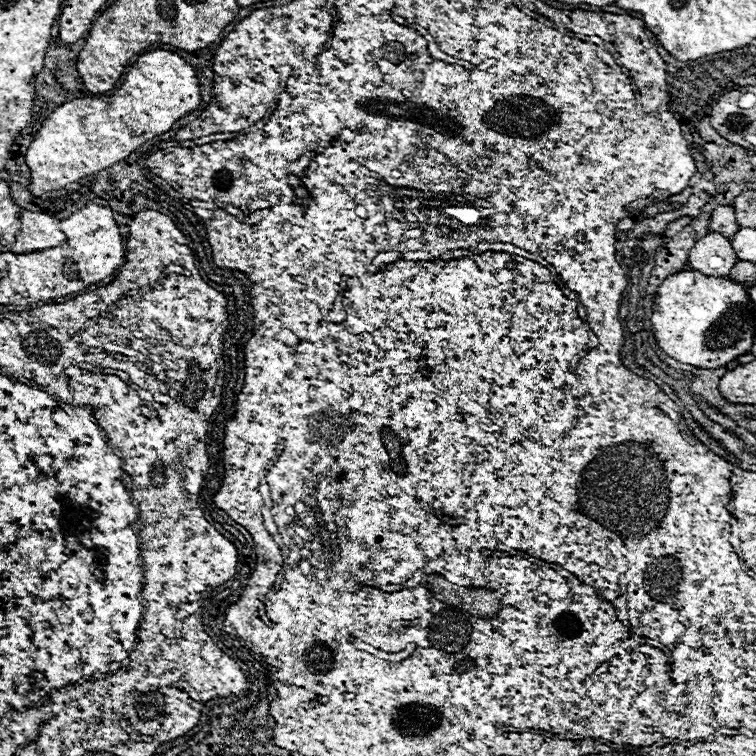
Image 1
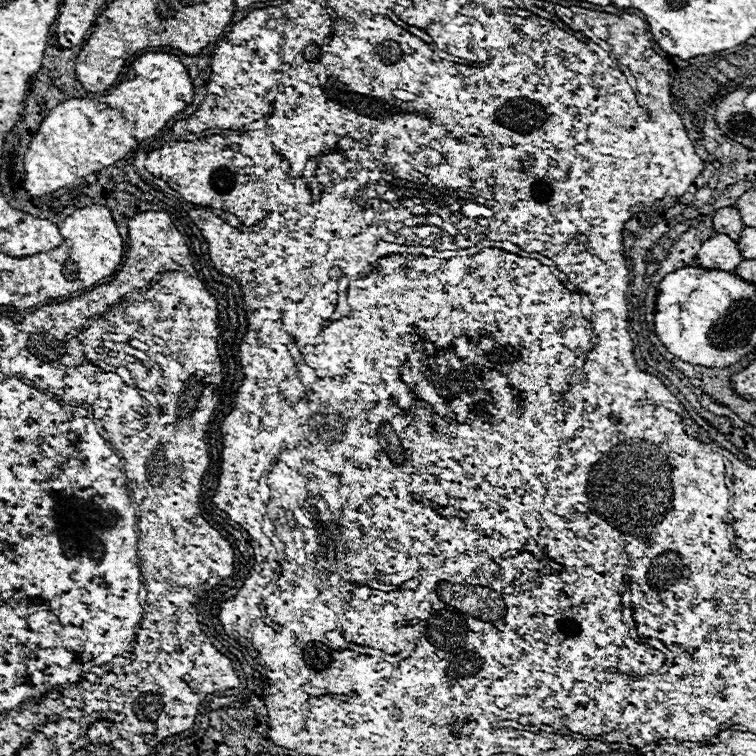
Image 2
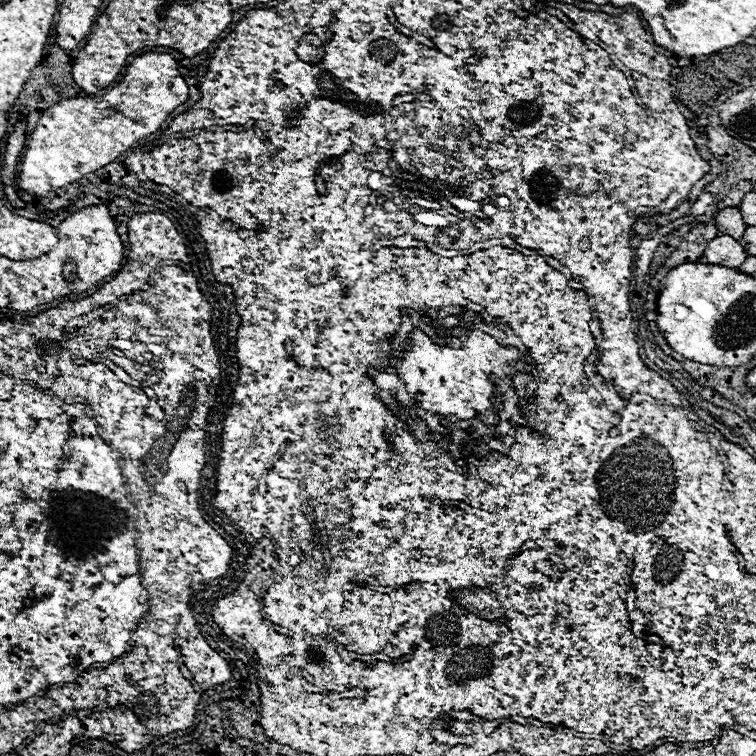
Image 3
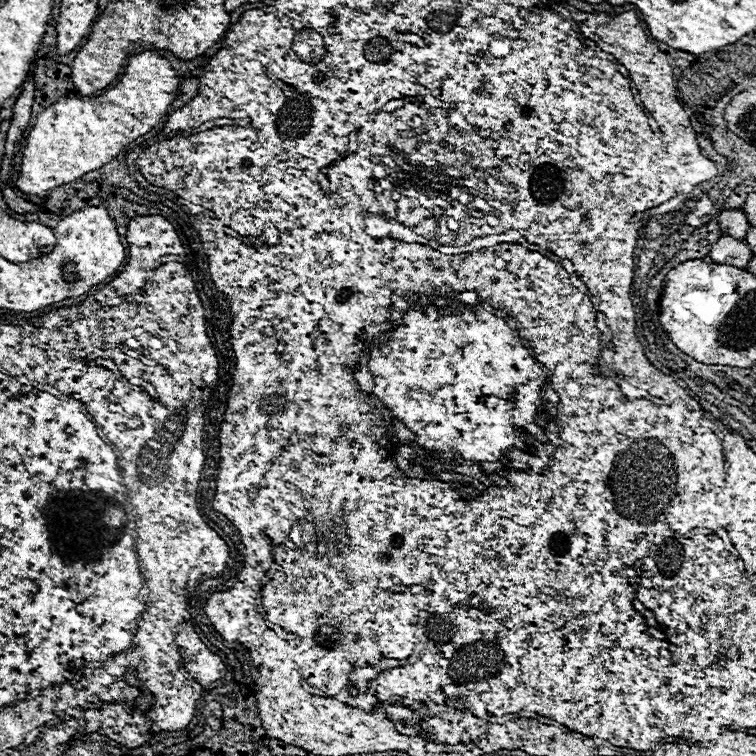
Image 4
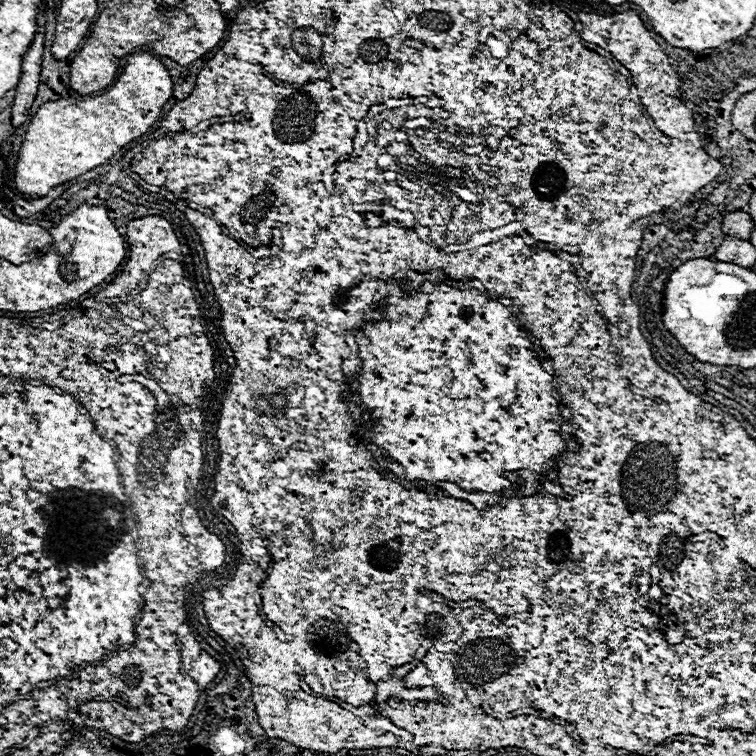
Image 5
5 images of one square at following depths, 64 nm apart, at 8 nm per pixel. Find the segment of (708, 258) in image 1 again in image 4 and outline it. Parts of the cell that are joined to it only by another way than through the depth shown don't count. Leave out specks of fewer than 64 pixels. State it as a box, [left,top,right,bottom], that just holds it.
[708,236,754,268]

